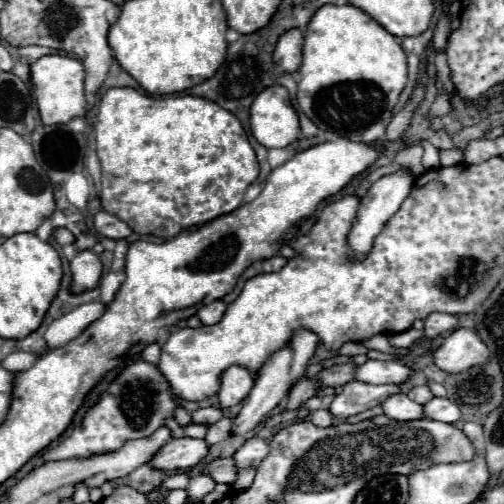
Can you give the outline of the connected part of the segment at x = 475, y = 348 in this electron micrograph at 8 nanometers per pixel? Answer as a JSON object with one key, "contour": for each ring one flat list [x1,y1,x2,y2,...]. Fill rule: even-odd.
{"contour":[[457,328,433,354,435,364,447,374,461,374,473,366,483,366,491,358,491,350,471,328]]}

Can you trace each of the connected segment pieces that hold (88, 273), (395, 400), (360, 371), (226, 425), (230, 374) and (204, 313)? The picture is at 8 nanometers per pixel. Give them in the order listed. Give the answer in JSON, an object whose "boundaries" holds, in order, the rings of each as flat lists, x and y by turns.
{"boundaries":[[[79,250,71,260,71,272,75,292,97,288,101,280,101,260,93,250]],[[393,394,381,404,385,416,393,420,417,420,423,416,423,406,409,400,405,394]],[[367,360,359,366,355,366,353,380,365,382,365,384,393,384,393,382,405,382,411,376,411,370,395,360]],[[221,418,219,422,215,422,215,424,209,426,209,432,207,432,205,440,207,440,209,444,223,442,223,440,231,438,231,434,233,434,231,428,233,428,233,420,231,420,231,418]],[[229,366,221,376,221,390,217,392,221,408,235,406,243,402,243,398,253,388,255,374,247,366]],[[215,300,215,302,207,304,207,306,203,306,203,308,197,312,197,316,199,316,199,320,201,320,203,324,217,324,217,322,223,318,225,310,227,310,227,304,225,304,223,300]]]}

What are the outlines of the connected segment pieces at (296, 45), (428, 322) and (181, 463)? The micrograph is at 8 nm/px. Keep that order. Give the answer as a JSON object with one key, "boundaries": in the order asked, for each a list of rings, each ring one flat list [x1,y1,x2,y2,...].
{"boundaries":[[[293,28,285,32,273,52,273,62,283,70,283,72,297,72,301,66,301,48,303,48,303,32]],[[429,314,425,318,425,338,437,338,457,326,457,316,451,314]],[[171,438,151,460,159,470,189,470,209,452,209,444,199,438]]]}

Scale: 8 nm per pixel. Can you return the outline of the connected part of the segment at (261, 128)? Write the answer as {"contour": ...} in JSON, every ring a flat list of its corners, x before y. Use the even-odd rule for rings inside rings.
{"contour":[[269,86,253,100,251,132,265,148,285,148,299,138,299,118,283,86]]}

